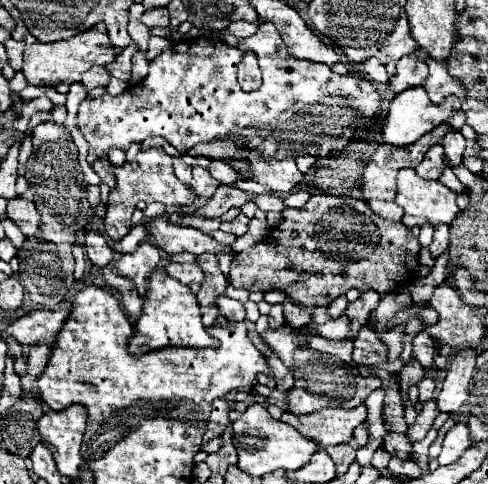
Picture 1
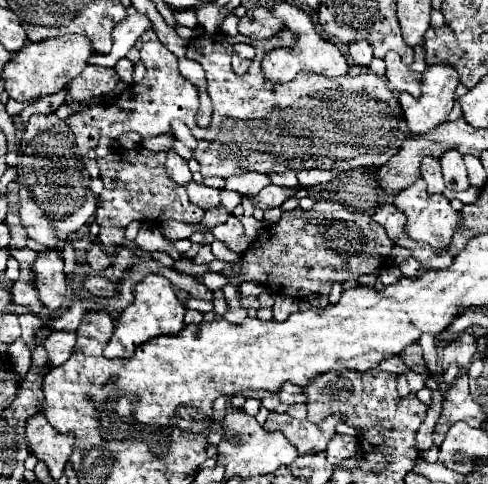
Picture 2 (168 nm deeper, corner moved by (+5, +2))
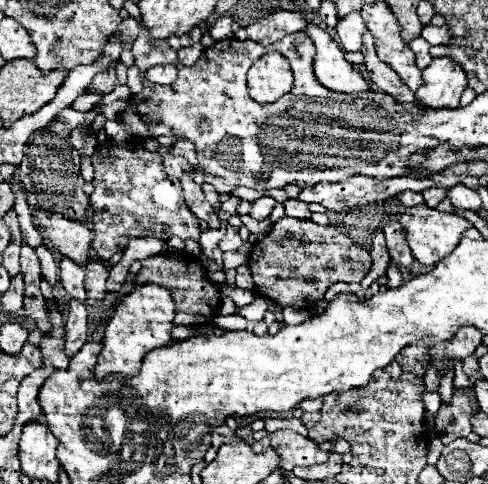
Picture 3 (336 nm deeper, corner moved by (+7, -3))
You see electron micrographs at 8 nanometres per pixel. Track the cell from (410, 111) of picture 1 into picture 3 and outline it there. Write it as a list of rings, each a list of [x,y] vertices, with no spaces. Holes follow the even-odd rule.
[[[440,56],[424,70],[424,86],[416,92],[416,98],[430,108],[458,108],[466,86],[466,72],[450,56]]]

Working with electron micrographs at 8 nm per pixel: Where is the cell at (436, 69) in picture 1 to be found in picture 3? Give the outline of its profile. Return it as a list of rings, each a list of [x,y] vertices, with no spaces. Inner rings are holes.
[[[364,32],[362,54],[366,58],[364,66],[366,66],[366,72],[368,72],[370,80],[380,88],[380,92],[390,94],[396,102],[412,102],[412,104],[416,104],[414,92],[408,90],[408,86],[404,86],[404,82],[400,82],[400,78],[396,78],[396,72],[388,64],[384,64],[384,62],[378,60],[372,42],[374,42],[372,34]]]

